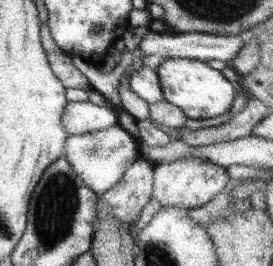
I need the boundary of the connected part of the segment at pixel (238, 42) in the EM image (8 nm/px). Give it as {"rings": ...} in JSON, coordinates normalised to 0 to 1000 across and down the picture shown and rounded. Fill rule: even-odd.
{"rings":[[[546,113],[509,162],[524,211],[670,214],[733,229],[839,233],[901,162],[901,132],[795,135],[751,124],[604,128]]]}

